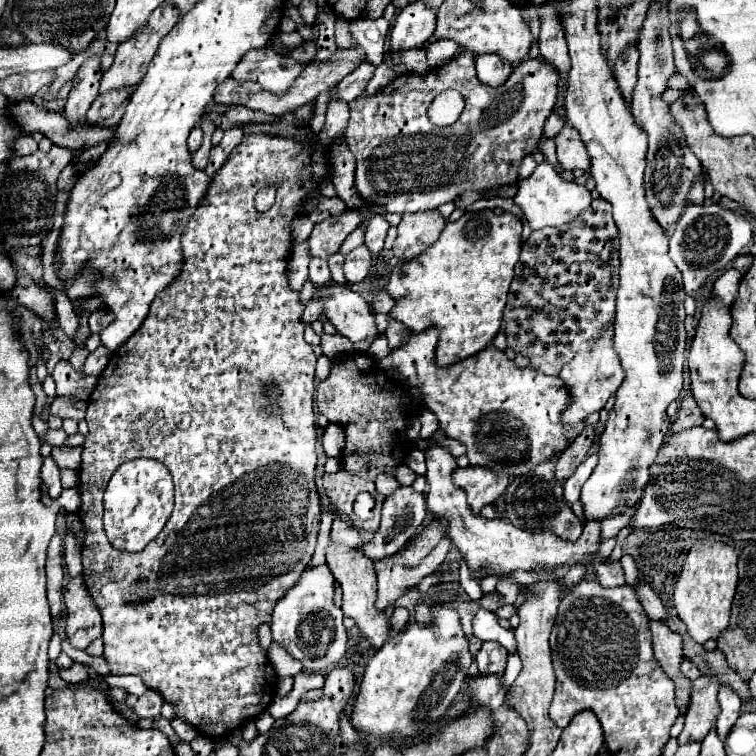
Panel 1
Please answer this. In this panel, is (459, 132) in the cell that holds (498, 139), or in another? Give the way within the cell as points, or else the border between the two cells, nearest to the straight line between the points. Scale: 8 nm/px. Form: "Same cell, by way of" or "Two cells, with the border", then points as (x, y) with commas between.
Same cell, by way of (481, 129)

